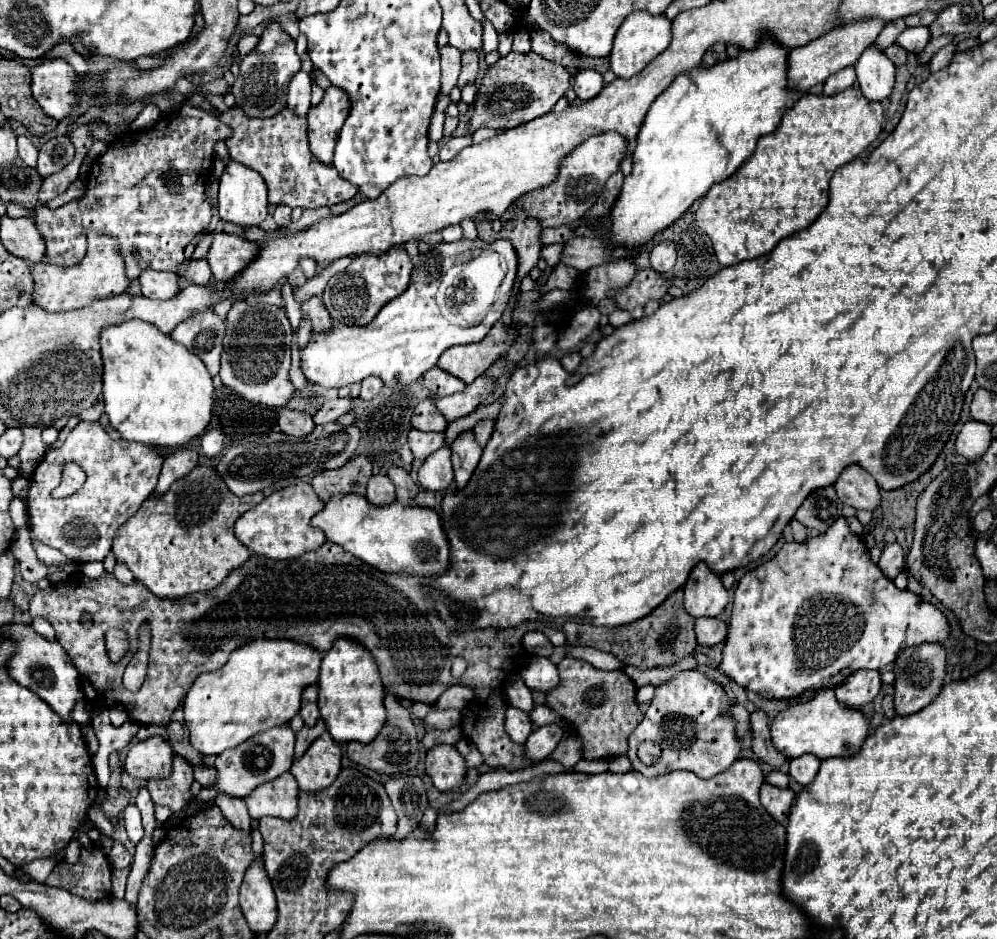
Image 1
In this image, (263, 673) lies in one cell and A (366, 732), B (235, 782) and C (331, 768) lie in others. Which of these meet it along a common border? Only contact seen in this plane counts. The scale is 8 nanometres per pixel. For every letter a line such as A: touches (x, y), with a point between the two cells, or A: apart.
A: touches (319, 668)
B: touches (241, 743)
C: apart

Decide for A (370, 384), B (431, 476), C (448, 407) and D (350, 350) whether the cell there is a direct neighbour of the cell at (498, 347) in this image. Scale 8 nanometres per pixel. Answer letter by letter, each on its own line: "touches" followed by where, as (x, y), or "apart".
A: apart
B: apart
C: touches (474, 380)
D: touches (467, 344)

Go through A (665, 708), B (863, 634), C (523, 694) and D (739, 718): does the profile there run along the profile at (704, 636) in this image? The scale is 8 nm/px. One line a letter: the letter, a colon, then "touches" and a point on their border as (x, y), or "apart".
A: apart
B: touches (727, 632)
C: apart
D: apart

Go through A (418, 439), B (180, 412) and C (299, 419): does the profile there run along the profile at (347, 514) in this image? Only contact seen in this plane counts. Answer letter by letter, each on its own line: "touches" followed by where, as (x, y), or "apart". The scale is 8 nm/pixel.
A: apart
B: apart
C: apart

